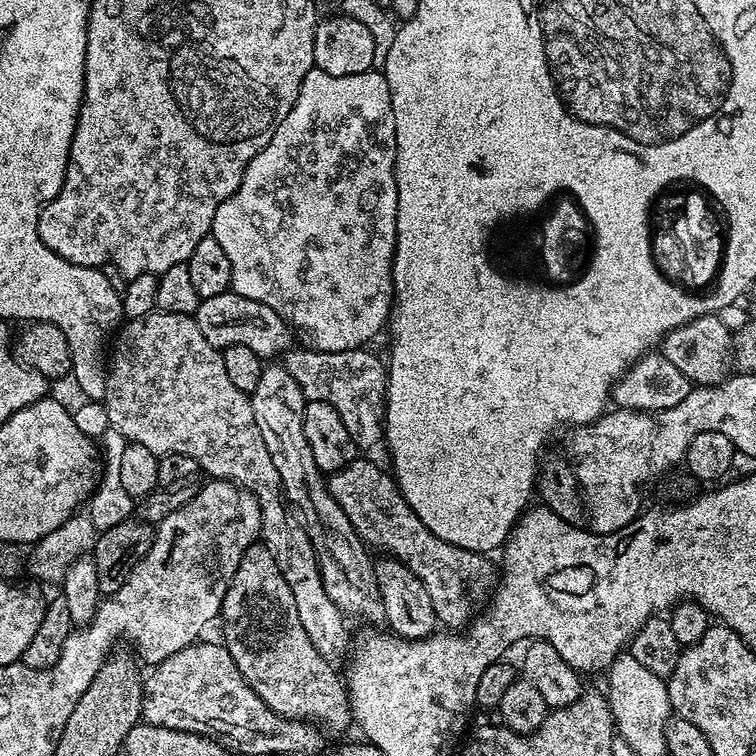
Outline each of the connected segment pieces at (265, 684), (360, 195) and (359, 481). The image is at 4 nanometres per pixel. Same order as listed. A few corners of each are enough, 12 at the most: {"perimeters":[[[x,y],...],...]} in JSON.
{"perimeters":[[[263,543],[234,570],[219,619],[242,678],[280,716],[353,727]],[[313,66],[210,235],[317,352],[392,314],[383,71]],[[357,458],[328,494],[369,549],[426,586],[441,625],[477,615],[498,568],[442,542],[393,473]]]}

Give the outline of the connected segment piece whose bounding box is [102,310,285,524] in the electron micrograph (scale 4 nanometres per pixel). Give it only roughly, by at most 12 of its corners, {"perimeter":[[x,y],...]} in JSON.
{"perimeter":[[192,316],[128,320],[102,407],[284,524],[249,393]]}

